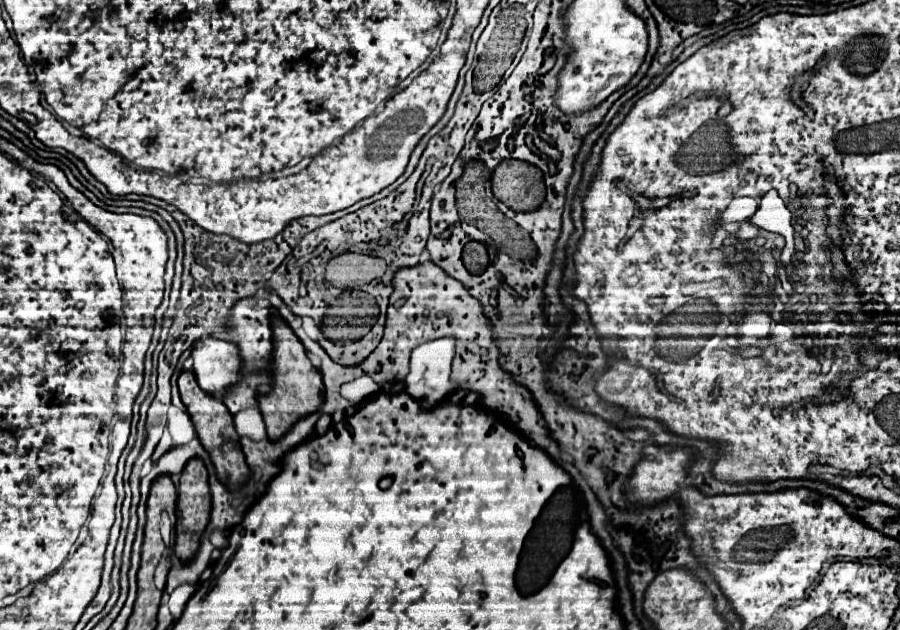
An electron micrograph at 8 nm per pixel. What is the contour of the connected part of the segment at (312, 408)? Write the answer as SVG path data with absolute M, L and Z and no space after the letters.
M273 314L273 390L267 396L259 396L259 408L267 426L267 436L277 442L289 432L293 422L317 412L323 404L323 380L321 372L315 370L307 358L307 352L299 338L289 330L289 326Z

